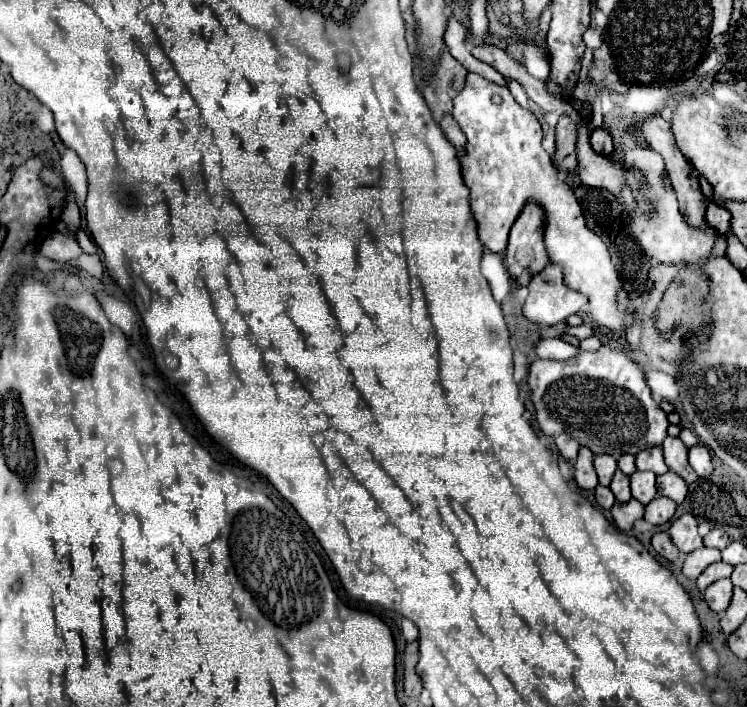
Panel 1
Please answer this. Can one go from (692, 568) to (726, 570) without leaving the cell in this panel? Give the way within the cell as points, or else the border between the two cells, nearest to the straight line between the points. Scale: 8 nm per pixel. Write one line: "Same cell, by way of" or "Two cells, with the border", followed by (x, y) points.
Two cells, with the border (695, 582), (697, 578), (710, 565), (713, 565), (714, 563), (719, 563), (721, 560)

